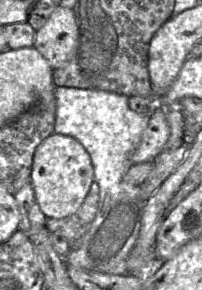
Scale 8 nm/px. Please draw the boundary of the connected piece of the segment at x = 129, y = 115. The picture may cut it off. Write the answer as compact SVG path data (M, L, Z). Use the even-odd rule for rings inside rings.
M56 87L54 133L77 139L87 150L100 190L98 210L79 244L63 257L67 265L106 274L123 274L123 266L138 239L143 209L141 189L124 180L132 166L131 155L140 143L150 116L129 108L129 97L113 92Z

